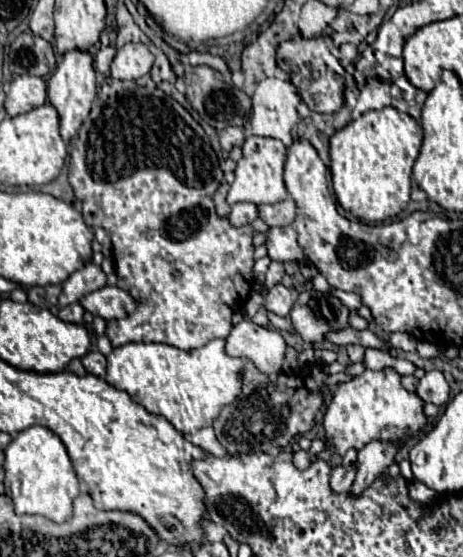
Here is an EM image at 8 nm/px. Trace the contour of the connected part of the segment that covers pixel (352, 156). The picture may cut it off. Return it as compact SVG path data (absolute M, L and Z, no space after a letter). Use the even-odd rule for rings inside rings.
M394 107L366 111L338 129L330 139L332 187L344 211L360 221L376 223L396 217L410 201L412 165L422 145L422 127Z

